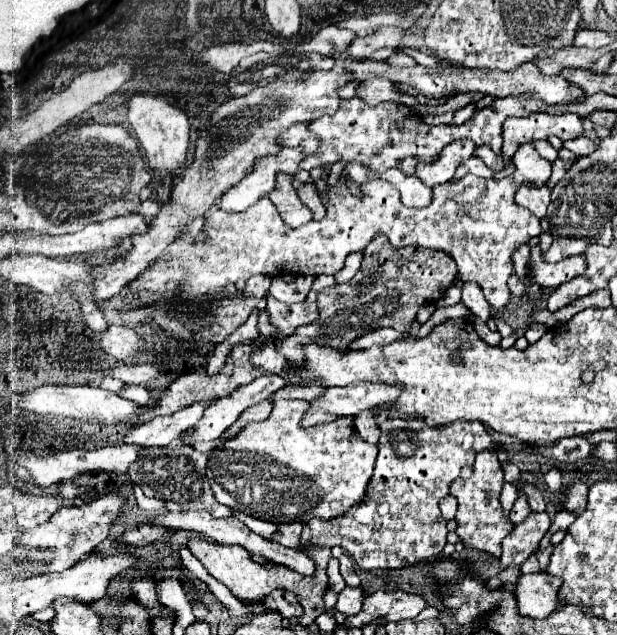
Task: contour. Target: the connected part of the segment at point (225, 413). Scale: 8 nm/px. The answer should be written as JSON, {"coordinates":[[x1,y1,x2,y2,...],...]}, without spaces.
{"coordinates":[[265,374,255,378,251,384,237,388,229,396,219,398,215,404,211,404,205,410,203,418,195,424,193,438,199,442,219,438,221,432,225,432,243,410,263,400,269,400,277,390,285,386,287,386,285,378,277,378,277,374]]}

